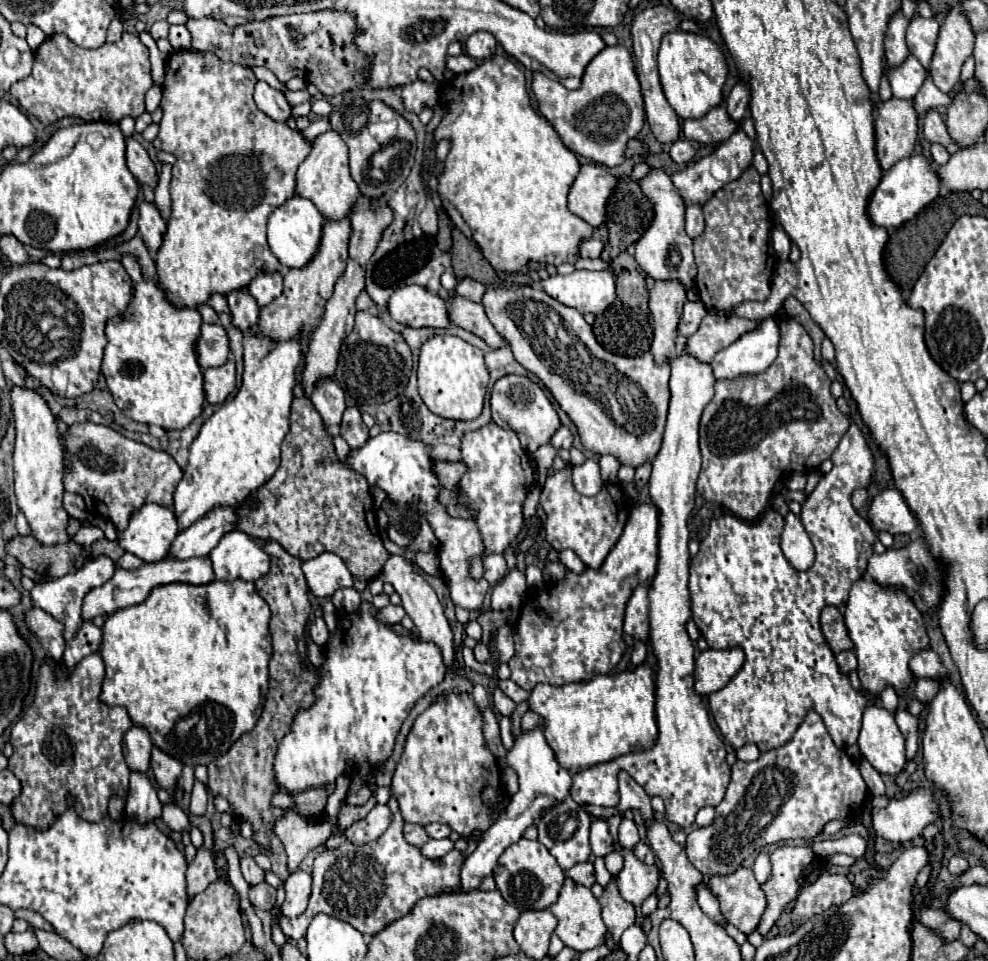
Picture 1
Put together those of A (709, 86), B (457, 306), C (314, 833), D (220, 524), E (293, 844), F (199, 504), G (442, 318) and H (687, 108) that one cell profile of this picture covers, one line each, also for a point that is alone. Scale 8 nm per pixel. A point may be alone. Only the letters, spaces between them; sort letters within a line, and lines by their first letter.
A H
B
C E
D
F
G

